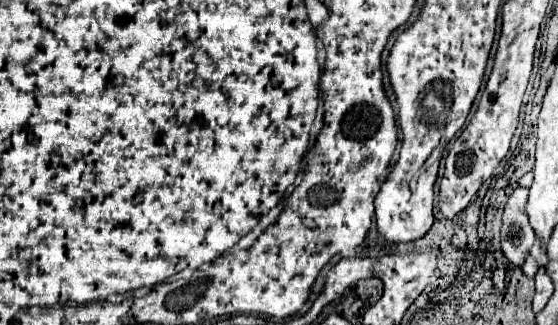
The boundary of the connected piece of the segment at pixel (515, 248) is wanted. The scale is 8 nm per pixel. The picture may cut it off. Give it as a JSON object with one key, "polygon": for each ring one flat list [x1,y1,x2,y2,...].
{"polygon":[[518,187,510,195,506,207,504,207,504,217,502,217,502,251,508,257,510,263,522,265,524,259,530,253,532,243,536,241,534,229,528,223,528,215,524,211,526,207,526,197,528,189]]}

